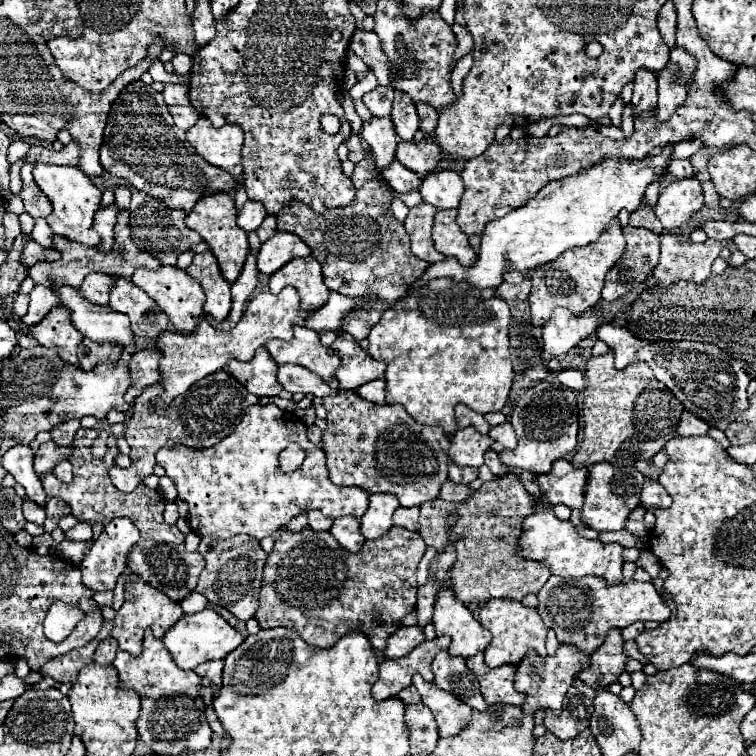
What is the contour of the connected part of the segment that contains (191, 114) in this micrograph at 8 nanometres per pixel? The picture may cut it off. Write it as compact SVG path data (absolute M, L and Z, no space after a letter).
M186 105L186 107L170 107L168 111L174 117L174 125L180 127L182 131L188 131L200 119L200 115L196 113L196 109L192 105Z

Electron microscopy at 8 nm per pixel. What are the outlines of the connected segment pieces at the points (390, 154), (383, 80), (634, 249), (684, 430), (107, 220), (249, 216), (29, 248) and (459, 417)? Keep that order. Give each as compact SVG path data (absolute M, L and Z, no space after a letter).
M372 117L370 121L364 121L360 137L370 143L370 149L376 159L376 167L384 169L384 165L390 165L396 153L398 137L392 129L390 117Z
M358 31L352 41L350 41L350 49L368 64L377 77L378 84L382 86L390 85L390 70L388 64L388 57L382 51L380 39L374 31Z
M622 227L626 249L604 279L602 299L616 301L634 291L654 271L660 255L660 235L642 227Z
M684 409L682 417L680 417L680 423L678 423L678 433L680 435L704 435L704 433L708 433L708 429L710 427L702 419L694 417L690 411Z
M112 203L108 207L100 207L94 217L93 229L102 237L102 245L98 245L98 247L102 247L104 251L108 247L112 247L112 243L114 243L116 217L114 215L108 215L108 213L116 213L116 211L118 211L118 207L116 207L116 203Z
M246 201L246 205L238 213L238 227L242 227L244 231L256 231L266 215L268 213L264 205L260 205L258 201Z
M28 241L26 245L24 245L24 251L22 251L22 263L24 263L24 267L32 267L36 261L40 261L40 259L56 259L56 257L60 257L60 253L58 251L50 251L50 249L44 249L42 245L38 245L36 241Z
M458 405L458 407L456 407L456 423L458 423L458 429L464 429L464 427L472 425L472 427L476 427L476 431L480 431L480 433L488 433L488 431L490 431L490 425L484 421L484 415L474 413L474 411L468 409L466 405Z

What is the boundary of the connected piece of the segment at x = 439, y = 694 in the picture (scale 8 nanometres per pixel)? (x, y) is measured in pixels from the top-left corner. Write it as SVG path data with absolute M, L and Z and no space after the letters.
M420 675L412 677L412 685L420 693L422 703L434 713L440 737L458 735L468 725L472 707L468 707L464 701L456 699L452 693L442 691L434 683L424 681Z

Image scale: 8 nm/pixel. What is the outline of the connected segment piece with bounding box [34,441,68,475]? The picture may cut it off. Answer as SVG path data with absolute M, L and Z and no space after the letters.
M54 441L50 443L44 443L38 451L36 451L36 457L34 457L34 469L38 475L44 473L44 469L52 469L56 467L56 463L64 461L64 453L68 453L68 447L56 447Z

